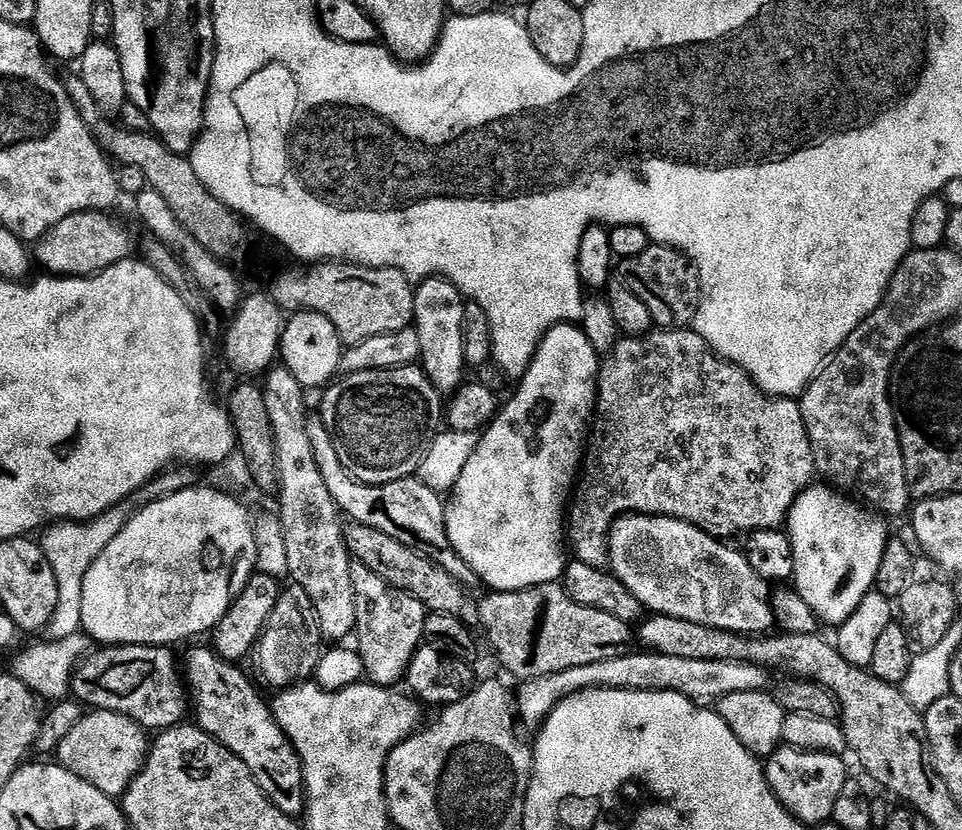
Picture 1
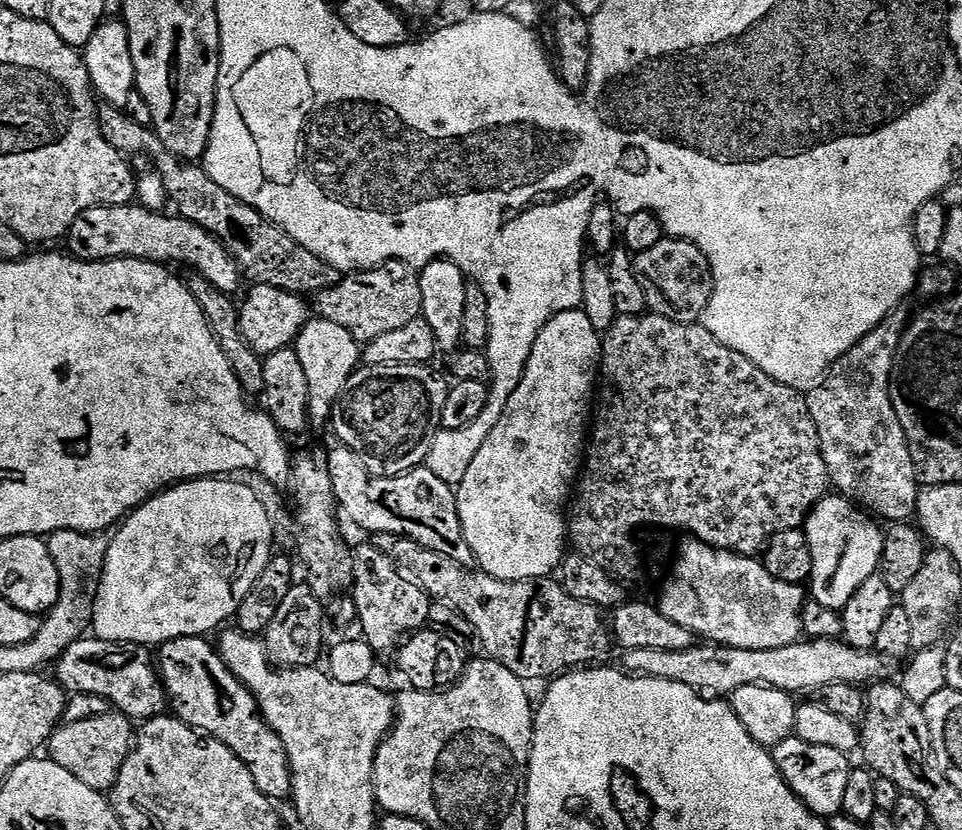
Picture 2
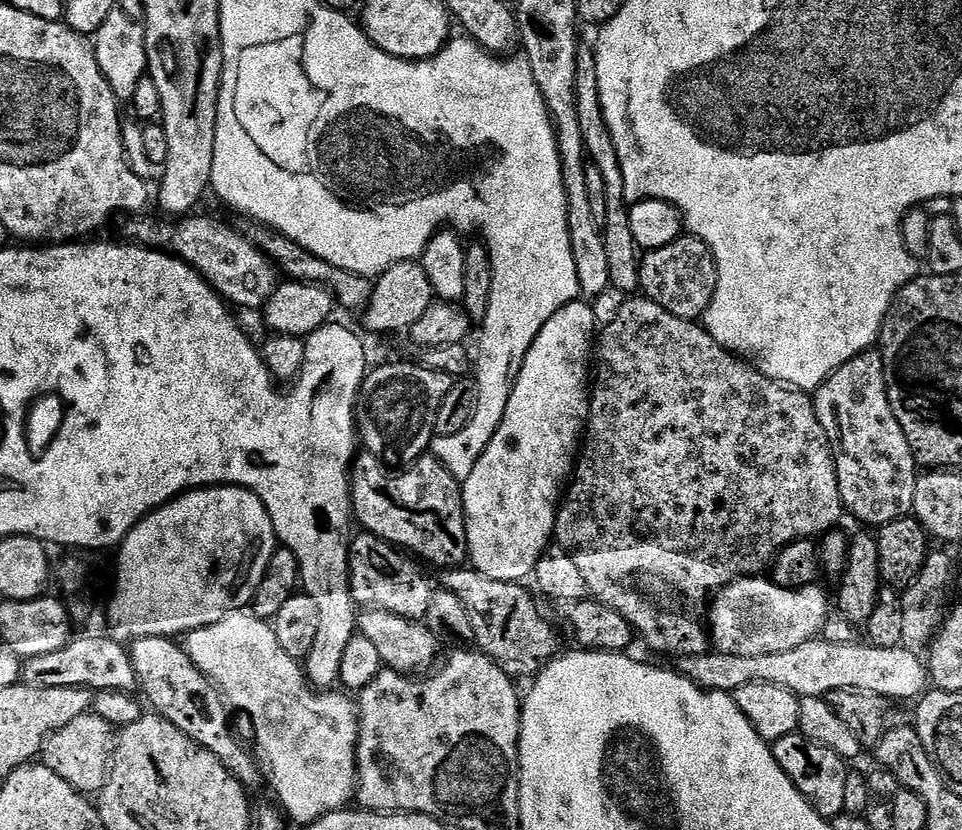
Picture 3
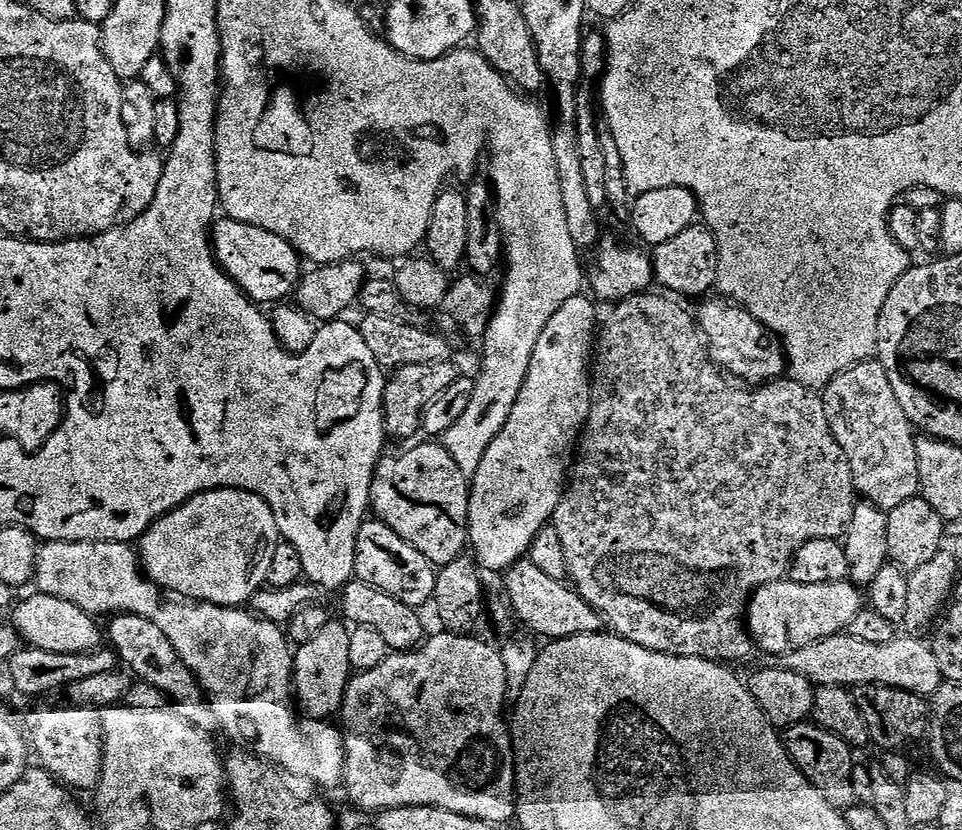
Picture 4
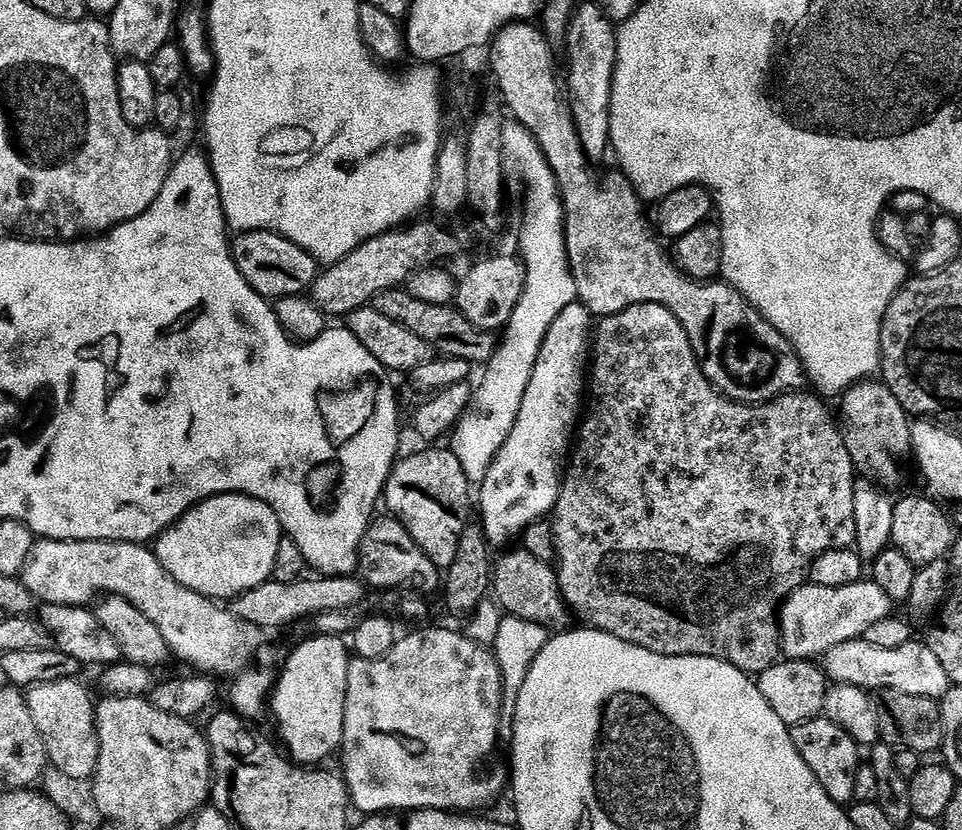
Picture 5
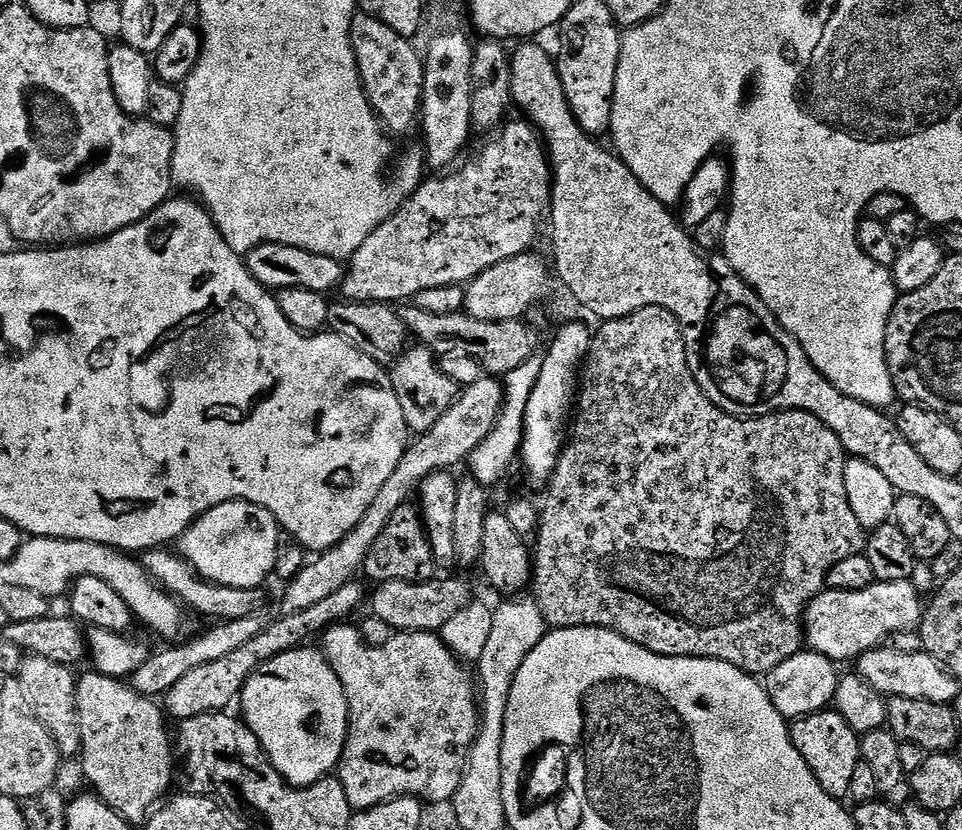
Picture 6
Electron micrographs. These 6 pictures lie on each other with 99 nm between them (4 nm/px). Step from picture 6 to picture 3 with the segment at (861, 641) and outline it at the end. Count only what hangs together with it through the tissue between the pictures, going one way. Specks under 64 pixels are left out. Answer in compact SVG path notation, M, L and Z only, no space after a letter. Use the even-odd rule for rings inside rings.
M759 575L742 576L715 593L710 604L710 640L719 651L735 656L782 654L817 639L829 617L828 596L820 586L783 588Z

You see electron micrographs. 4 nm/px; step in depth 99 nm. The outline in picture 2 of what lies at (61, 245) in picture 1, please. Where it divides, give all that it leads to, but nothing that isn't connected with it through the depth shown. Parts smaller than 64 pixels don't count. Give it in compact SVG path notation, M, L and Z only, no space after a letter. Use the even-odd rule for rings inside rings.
M105 206L86 210L74 222L66 237L72 259L86 264L111 260L150 260L153 264L189 264L193 273L208 279L220 292L235 294L242 273L229 252L208 232L194 226L179 214L164 216L143 206Z

